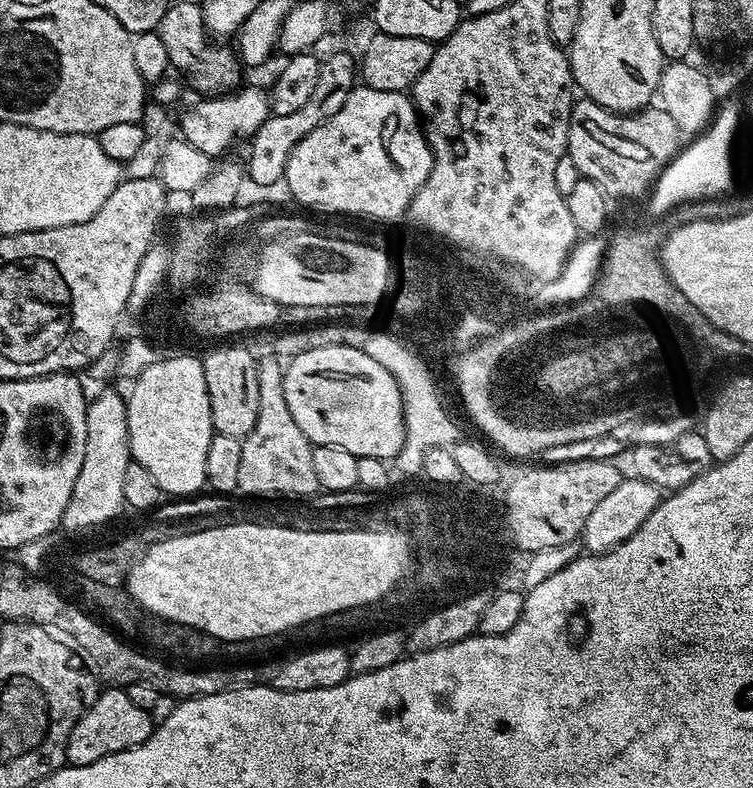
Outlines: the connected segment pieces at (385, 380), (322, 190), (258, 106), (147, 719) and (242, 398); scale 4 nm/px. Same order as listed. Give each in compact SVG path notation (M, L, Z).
M322 346L322 350L309 350L306 354L291 357L287 364L288 369L285 370L284 377L282 377L286 406L290 406L290 414L294 414L294 422L298 422L298 430L302 430L302 434L306 434L306 438L311 444L314 446L318 444L342 446L342 450L350 450L350 454L354 454L358 458L365 456L366 458L376 458L385 462L391 461L398 456L404 444L404 398L399 383L396 381L396 376L386 366L382 366L382 362L374 362L374 358L370 358L370 354L364 348Z
M357 86L334 118L310 130L310 134L294 146L286 162L283 183L288 184L289 194L298 203L320 212L345 212L348 216L369 216L372 220L396 220L407 213L414 194L424 185L431 169L432 147L424 135L411 95Z
M243 88L233 91L231 94L201 99L204 100L201 104L186 109L182 114L179 113L178 132L182 138L184 135L183 143L194 150L202 150L202 154L218 158L218 155L226 151L235 140L251 141L252 136L258 130L258 126L262 126L262 122L266 122L266 118L270 115L270 96L265 89L263 92L260 88Z
M105 687L97 695L96 701L89 704L87 710L78 718L74 730L70 730L66 746L67 763L74 768L90 766L90 762L98 762L98 758L106 758L110 754L118 754L146 742L154 727L152 715L149 709L134 706L134 701L125 689Z
M216 348L213 352L203 353L206 390L210 394L212 427L216 432L239 436L248 436L258 422L260 405L260 386L262 375L256 360L244 348Z

